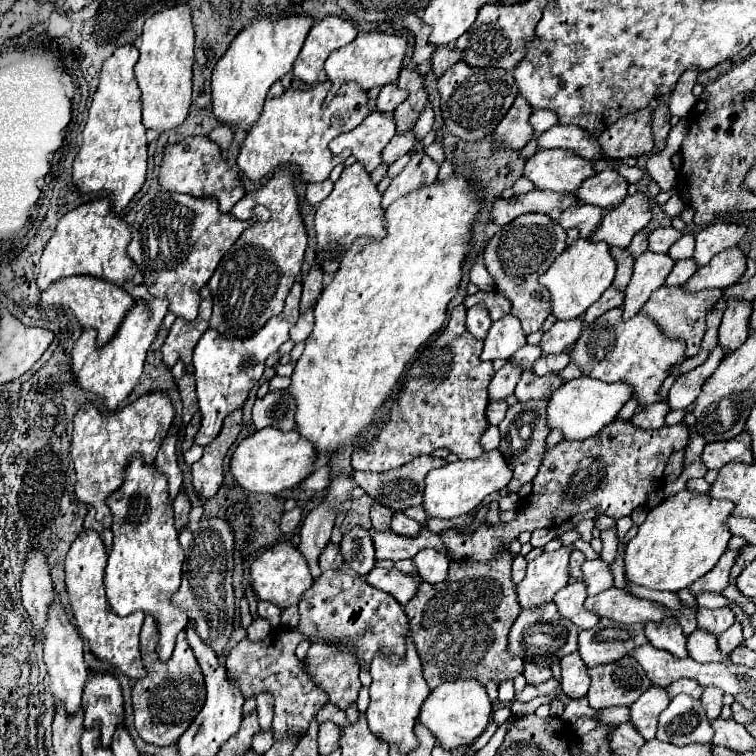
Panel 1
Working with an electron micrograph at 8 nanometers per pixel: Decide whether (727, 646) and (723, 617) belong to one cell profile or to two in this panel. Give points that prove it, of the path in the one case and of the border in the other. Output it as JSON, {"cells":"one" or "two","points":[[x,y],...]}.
{"cells":"two","points":[[717,637],[719,635],[722,635],[723,631],[726,631],[729,627],[731,627],[731,625],[735,621]]}

